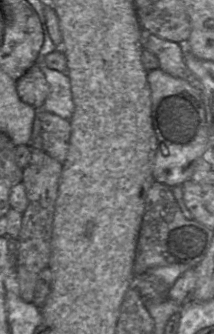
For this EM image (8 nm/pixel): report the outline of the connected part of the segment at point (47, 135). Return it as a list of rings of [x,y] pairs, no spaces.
[[[37,110],[36,118],[40,124],[41,149],[63,163],[70,147],[70,120],[44,110]]]

